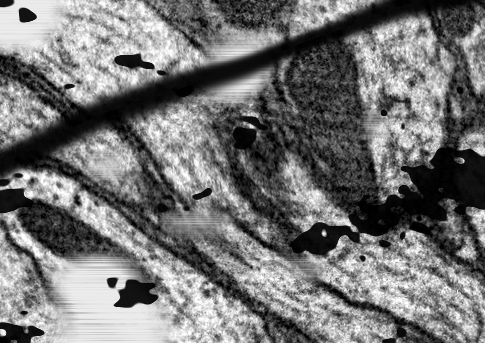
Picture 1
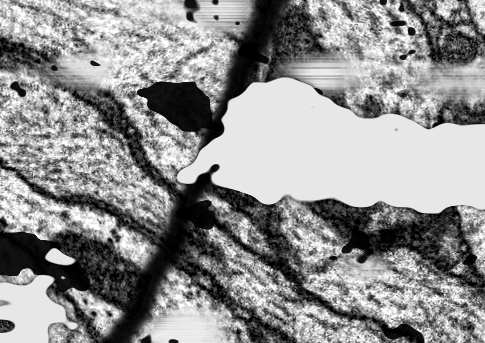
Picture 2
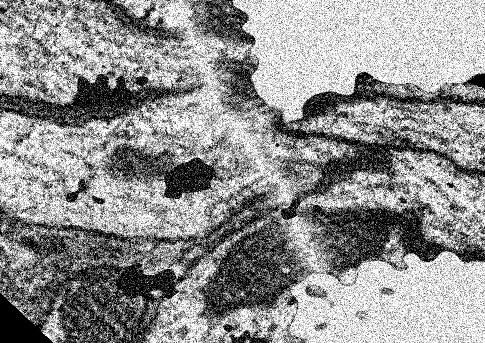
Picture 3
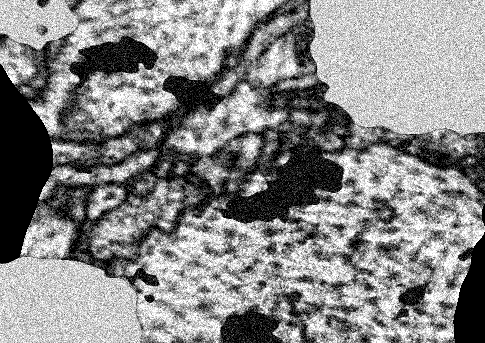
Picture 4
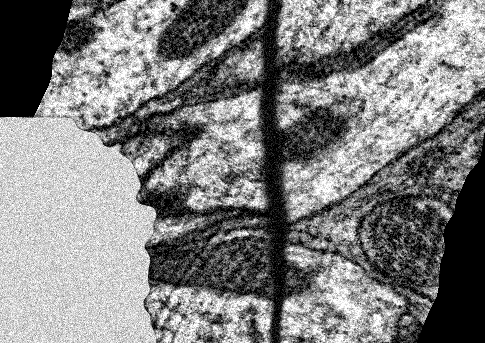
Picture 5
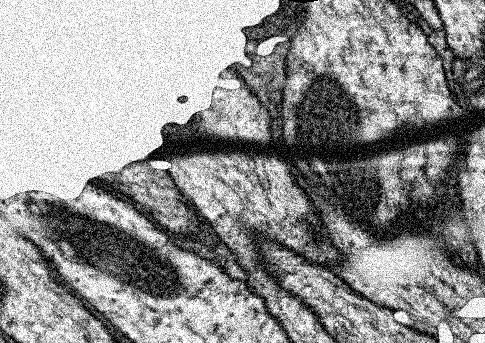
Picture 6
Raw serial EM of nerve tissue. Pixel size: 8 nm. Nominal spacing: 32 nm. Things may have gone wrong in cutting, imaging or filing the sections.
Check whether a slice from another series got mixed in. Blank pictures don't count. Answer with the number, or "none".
4

